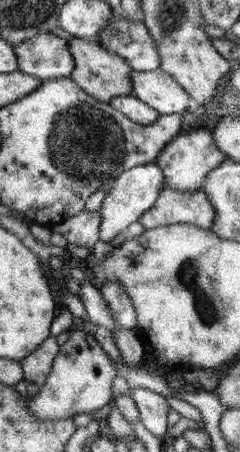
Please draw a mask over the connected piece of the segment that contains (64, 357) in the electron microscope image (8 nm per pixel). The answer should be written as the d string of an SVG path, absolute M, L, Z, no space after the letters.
M69 331L70 339L63 345L48 375L44 386L34 397L28 397L28 408L40 420L64 419L79 413L88 413L114 402L112 385L119 376L119 369L114 366L113 352L102 347L98 341L84 331Z

